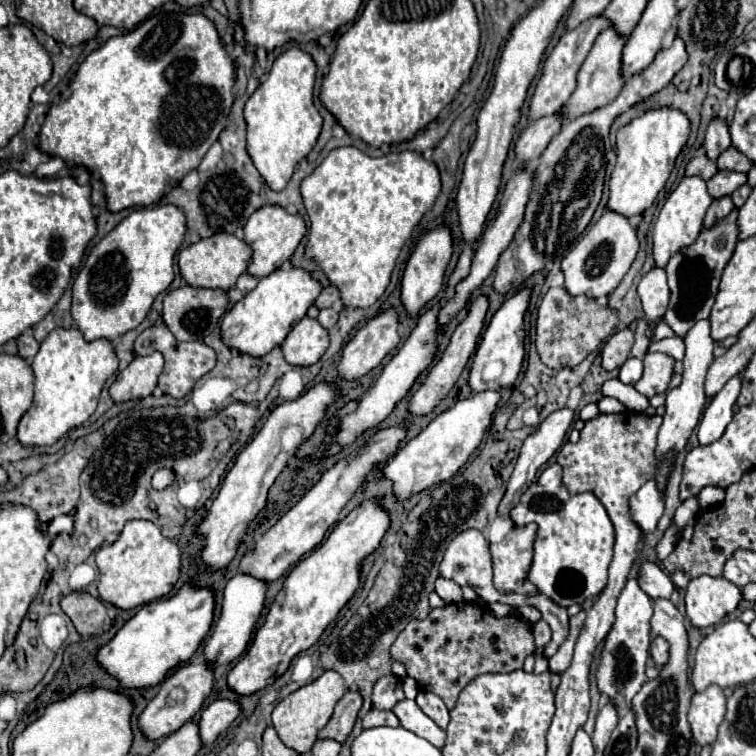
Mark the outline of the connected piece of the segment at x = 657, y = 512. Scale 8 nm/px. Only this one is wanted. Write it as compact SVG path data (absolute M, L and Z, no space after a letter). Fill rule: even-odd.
M655 481L645 483L631 497L631 517L643 529L643 533L649 533L657 527L657 521L663 515L663 509L665 509L663 493L657 489Z

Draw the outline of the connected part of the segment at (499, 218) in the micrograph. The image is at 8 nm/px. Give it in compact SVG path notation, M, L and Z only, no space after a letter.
M521 169L521 171L513 173L513 177L507 181L507 187L505 187L503 197L501 197L499 207L497 207L497 213L495 213L493 221L487 223L481 239L477 241L477 249L475 249L475 253L473 253L473 263L471 263L469 275L455 285L455 295L443 305L443 309L441 309L439 315L437 315L437 323L439 323L439 329L441 329L441 331L447 329L449 321L467 305L467 301L469 301L469 297L473 295L473 291L475 291L477 287L481 287L481 283L491 275L491 271L493 271L493 267L495 267L501 251L507 249L507 245L511 243L517 227L519 227L521 221L523 221L523 213L525 213L527 197L529 197L529 191L531 191L531 183L533 183L533 171L531 171L531 169Z

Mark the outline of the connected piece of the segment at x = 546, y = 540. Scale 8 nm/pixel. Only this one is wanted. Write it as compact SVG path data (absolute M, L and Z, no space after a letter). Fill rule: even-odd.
M547 465L541 475L523 493L521 503L511 511L515 525L537 523L535 557L529 571L529 581L561 607L583 603L599 595L607 585L607 567L613 557L615 529L613 523L593 493L571 495L561 481L561 465Z

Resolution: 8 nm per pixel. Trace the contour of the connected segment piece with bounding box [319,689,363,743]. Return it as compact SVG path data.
M357 689L347 691L339 699L339 703L335 705L331 721L319 731L319 737L321 739L335 739L335 741L343 743L355 725L355 719L357 719L361 705L363 705L361 693Z

